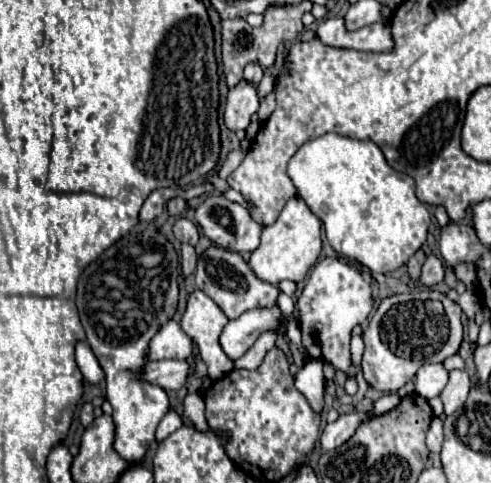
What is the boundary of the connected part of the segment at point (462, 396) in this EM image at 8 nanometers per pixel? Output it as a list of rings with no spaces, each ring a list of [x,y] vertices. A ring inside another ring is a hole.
[[[451,371],[449,383],[441,393],[441,401],[445,405],[445,415],[453,415],[467,399],[471,389],[471,379],[467,371]]]

